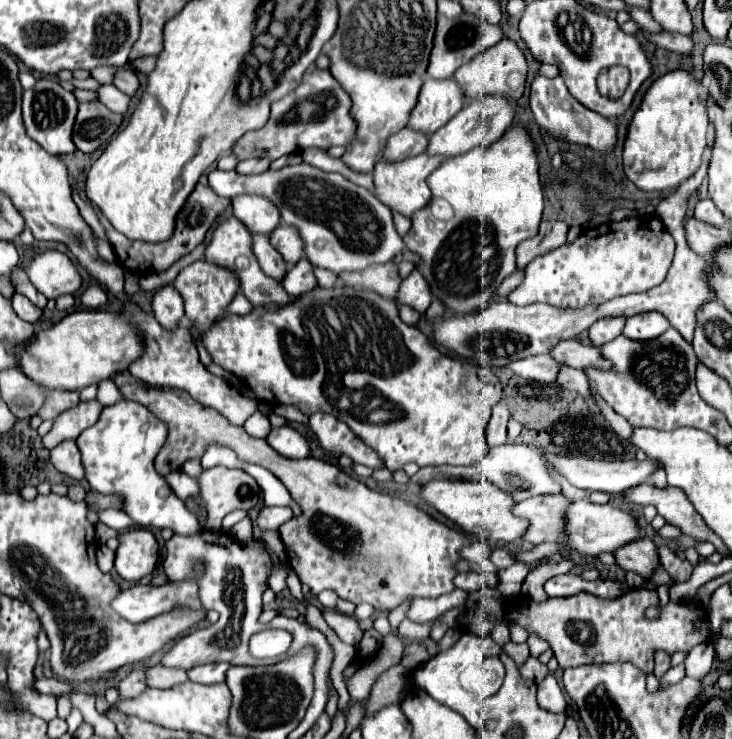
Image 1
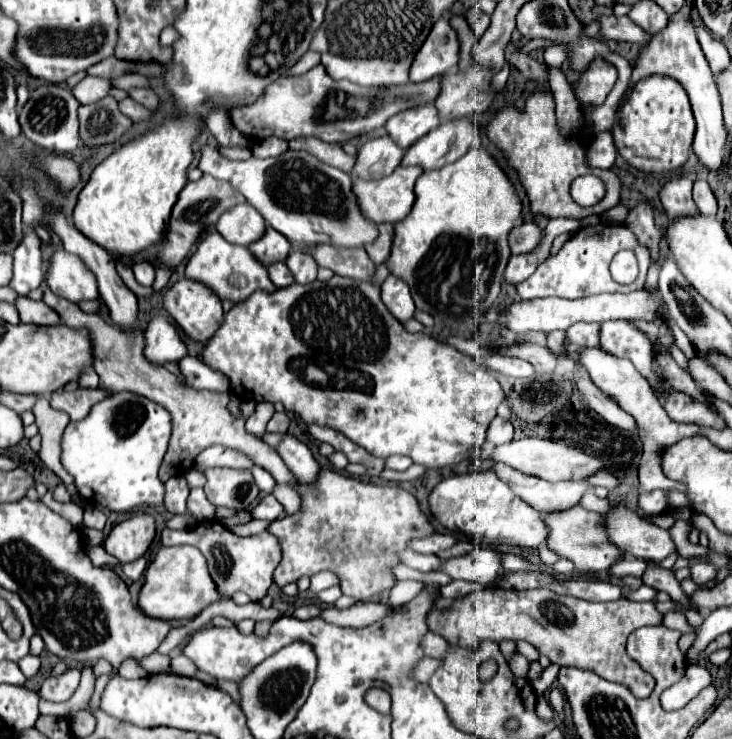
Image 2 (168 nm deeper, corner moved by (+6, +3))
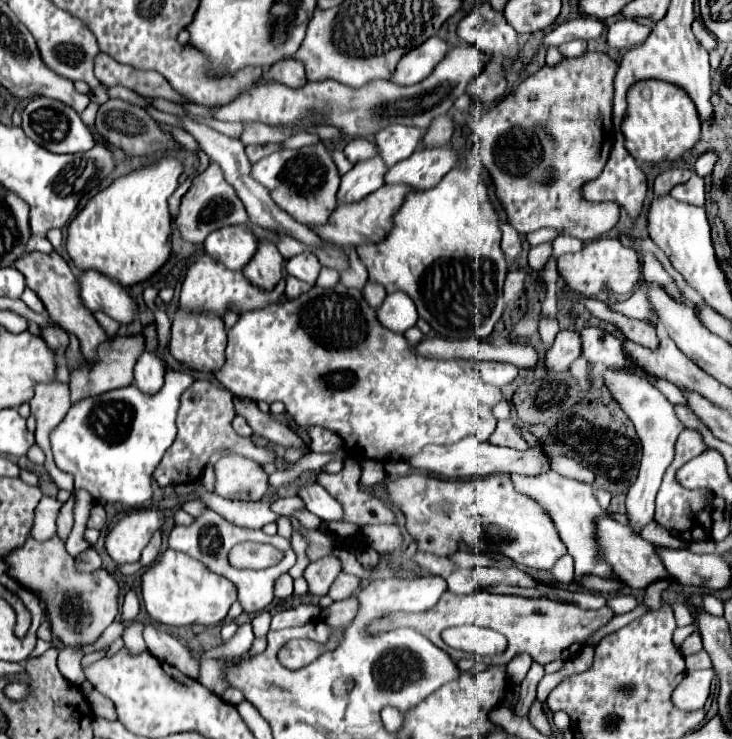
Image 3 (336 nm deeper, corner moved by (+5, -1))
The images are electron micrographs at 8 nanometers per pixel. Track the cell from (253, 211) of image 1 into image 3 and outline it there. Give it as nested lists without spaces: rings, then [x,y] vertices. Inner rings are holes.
[[[221,227],[207,235],[203,241],[203,251],[221,261],[227,269],[243,269],[257,251],[257,239],[247,227]]]

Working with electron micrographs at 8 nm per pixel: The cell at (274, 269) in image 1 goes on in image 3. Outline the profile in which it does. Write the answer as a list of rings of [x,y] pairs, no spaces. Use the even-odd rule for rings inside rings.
[[[291,275],[287,277],[287,287],[285,287],[285,295],[287,295],[287,299],[291,299],[291,297],[299,297],[299,293],[307,293],[307,289],[311,289],[311,285],[307,285],[307,283],[303,283],[303,281],[291,277]]]

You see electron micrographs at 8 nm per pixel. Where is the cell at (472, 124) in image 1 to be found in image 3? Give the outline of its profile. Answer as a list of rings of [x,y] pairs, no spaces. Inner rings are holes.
[[[449,147],[417,149],[411,157],[393,165],[385,175],[385,185],[407,183],[411,191],[425,191],[435,187],[441,177],[457,163],[457,155]]]

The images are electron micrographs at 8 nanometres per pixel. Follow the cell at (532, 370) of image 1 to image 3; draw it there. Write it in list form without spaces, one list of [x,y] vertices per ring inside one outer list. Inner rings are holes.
[[[479,361],[477,363],[477,373],[491,385],[497,385],[497,387],[503,387],[507,383],[511,383],[519,369],[515,365],[509,365],[509,363],[487,363],[487,361]]]

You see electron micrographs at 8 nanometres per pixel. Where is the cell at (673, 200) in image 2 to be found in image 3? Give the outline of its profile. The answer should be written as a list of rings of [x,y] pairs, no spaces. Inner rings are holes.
[[[669,169],[655,179],[655,193],[657,195],[667,195],[677,183],[685,183],[691,177],[689,169]]]

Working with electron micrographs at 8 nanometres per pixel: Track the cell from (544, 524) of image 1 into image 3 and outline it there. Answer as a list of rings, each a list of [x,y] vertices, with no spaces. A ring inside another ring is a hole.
[[[601,517],[597,521],[597,539],[599,539],[599,547],[603,549],[603,557],[607,559],[607,563],[613,567],[615,573],[619,573],[619,577],[631,589],[645,589],[651,583],[659,581],[659,579],[677,581],[675,577],[671,577],[663,569],[663,563],[659,563],[659,555],[653,549],[653,545],[649,541],[645,541],[643,537],[635,535],[627,525],[621,525],[615,519],[611,519],[611,517]]]

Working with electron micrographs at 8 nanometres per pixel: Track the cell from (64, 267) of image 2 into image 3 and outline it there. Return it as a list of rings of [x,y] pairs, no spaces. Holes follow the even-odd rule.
[[[85,271],[79,275],[81,299],[87,309],[103,311],[121,325],[133,323],[137,315],[137,303],[129,293],[97,271]]]

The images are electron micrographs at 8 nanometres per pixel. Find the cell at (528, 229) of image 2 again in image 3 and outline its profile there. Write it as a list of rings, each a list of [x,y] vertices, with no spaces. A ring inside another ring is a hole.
[[[501,221],[501,233],[503,233],[503,237],[501,237],[503,255],[507,257],[509,267],[513,267],[517,255],[521,253],[521,237],[515,229],[511,229],[511,225],[507,221]]]

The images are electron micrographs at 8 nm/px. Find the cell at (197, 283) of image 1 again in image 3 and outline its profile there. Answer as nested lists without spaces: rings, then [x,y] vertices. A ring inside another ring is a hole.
[[[175,311],[173,325],[171,325],[171,341],[169,341],[169,353],[173,359],[183,363],[191,371],[199,373],[215,373],[215,369],[223,367],[225,361],[225,327],[223,321],[215,315],[205,313],[183,313]]]

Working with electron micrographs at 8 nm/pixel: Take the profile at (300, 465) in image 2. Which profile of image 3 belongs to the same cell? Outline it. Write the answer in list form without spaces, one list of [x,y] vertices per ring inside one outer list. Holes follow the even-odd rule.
[[[319,483],[301,485],[299,497],[305,501],[307,511],[317,515],[321,521],[341,521],[343,519],[343,507]]]

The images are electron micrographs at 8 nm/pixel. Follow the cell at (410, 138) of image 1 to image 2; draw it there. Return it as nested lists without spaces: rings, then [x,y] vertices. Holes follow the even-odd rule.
[[[388,135],[370,139],[362,145],[362,149],[356,155],[352,177],[360,177],[360,179],[386,177],[402,163],[404,153],[406,151],[402,151],[400,145],[392,141]]]

